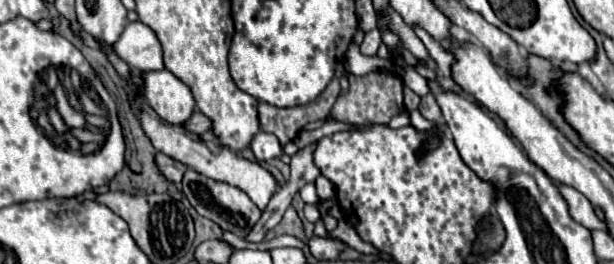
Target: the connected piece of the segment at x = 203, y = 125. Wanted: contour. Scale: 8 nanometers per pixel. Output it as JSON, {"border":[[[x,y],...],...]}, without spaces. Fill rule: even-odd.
{"border":[[[195,111],[195,113],[191,115],[191,119],[185,123],[185,129],[193,131],[193,133],[197,133],[197,135],[203,135],[203,133],[211,131],[211,119],[205,117],[201,111]]]}

